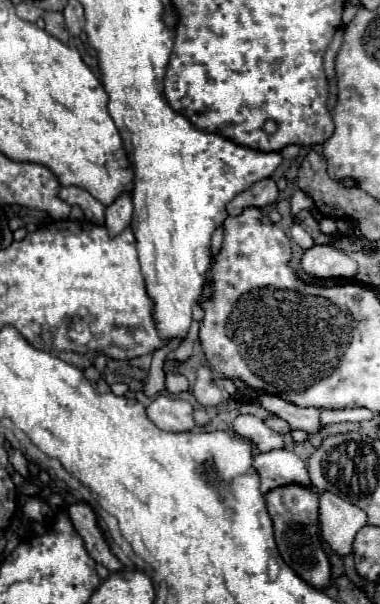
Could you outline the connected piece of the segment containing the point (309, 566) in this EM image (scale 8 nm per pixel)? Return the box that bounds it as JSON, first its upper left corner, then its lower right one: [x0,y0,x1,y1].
[265,484,329,588]

